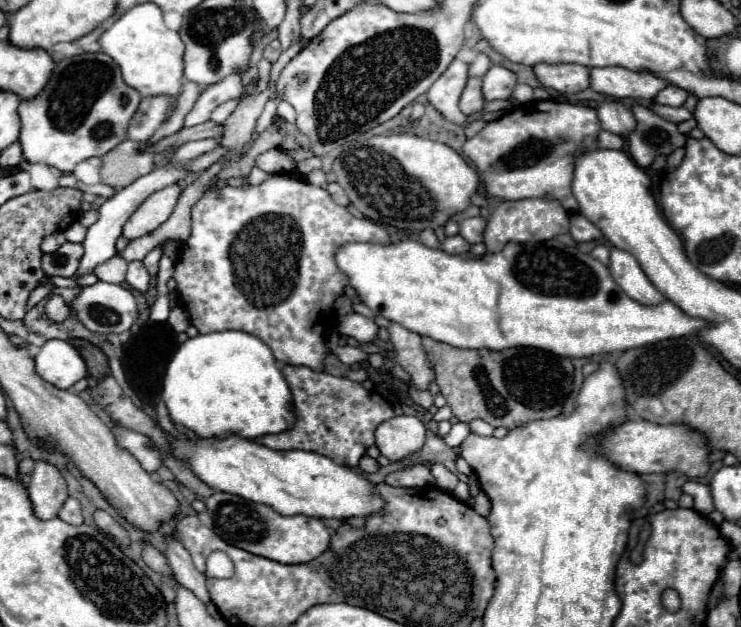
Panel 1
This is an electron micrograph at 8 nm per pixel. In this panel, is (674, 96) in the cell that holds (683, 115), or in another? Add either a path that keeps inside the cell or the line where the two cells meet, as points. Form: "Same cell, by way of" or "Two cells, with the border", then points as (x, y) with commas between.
Two cells, with the border (653, 104), (660, 103), (661, 105), (668, 105), (669, 107), (682, 107), (684, 105), (687, 105)

